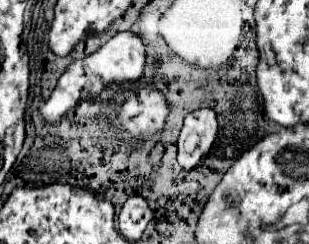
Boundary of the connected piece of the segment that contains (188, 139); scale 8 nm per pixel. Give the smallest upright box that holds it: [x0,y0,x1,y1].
[178,108,218,170]

